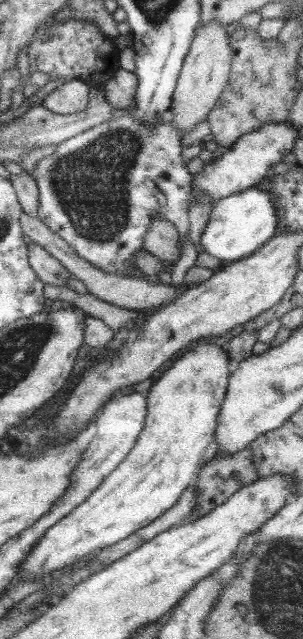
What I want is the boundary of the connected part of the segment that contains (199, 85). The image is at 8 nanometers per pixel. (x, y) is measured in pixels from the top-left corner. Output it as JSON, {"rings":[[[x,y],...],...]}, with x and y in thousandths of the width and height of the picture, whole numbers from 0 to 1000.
{"rings":[[[713,30],[693,33],[686,39],[653,41],[564,160],[564,175],[571,175],[564,192],[607,211],[670,188],[683,188],[686,177],[736,147],[739,136],[759,127],[766,88],[759,56],[749,53],[746,42],[733,42]]]}

